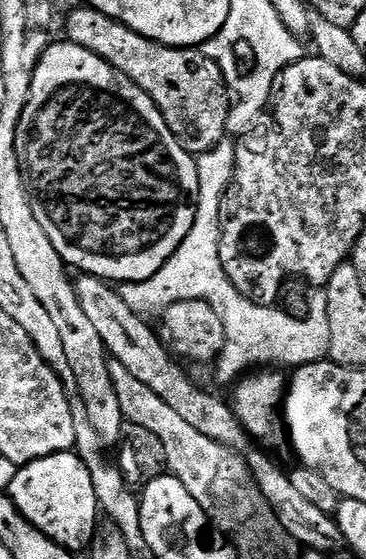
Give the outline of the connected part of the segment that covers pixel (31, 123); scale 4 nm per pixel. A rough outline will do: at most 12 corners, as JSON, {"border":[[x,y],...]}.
{"border":[[48,44],[17,127],[61,260],[147,281],[199,166],[108,61]]}

